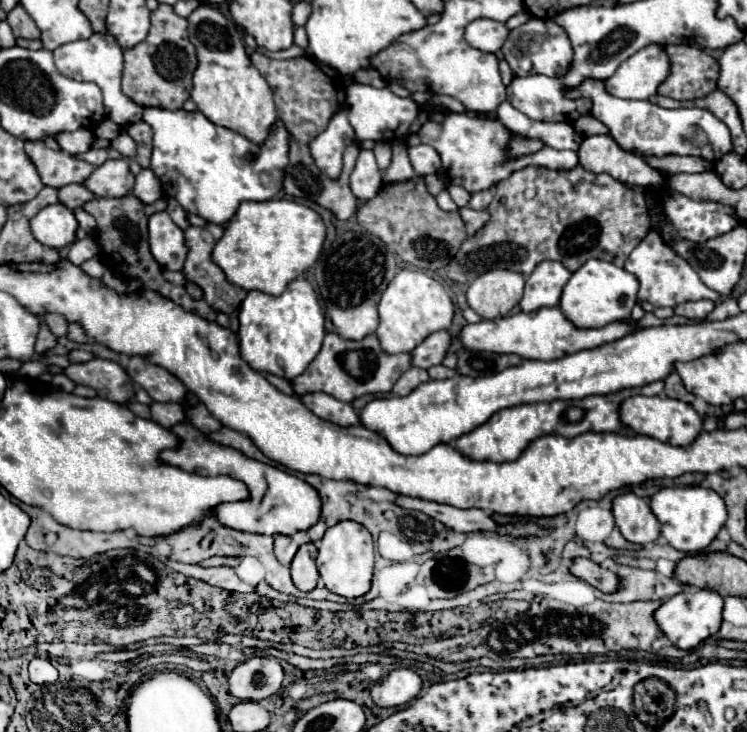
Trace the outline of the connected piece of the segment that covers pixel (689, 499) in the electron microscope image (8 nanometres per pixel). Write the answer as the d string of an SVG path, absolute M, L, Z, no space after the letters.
M686 486L686 488L662 488L650 498L650 508L662 524L662 536L682 552L702 552L718 536L726 524L728 510L722 496L710 488Z

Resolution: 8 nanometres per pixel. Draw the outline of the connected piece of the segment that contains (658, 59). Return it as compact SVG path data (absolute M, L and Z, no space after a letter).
M650 44L620 64L614 76L604 82L606 92L618 98L648 100L656 94L658 84L666 80L668 72L670 62L666 52L662 52L662 46Z

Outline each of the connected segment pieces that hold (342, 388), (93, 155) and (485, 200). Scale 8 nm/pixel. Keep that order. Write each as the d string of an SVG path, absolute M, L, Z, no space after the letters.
M330 332L326 334L318 356L310 362L302 376L292 380L292 386L298 396L324 392L336 400L352 402L364 394L388 394L394 386L394 380L398 380L410 366L412 354L386 354L374 334L362 340L344 340L336 332Z
M90 148L88 152L84 152L82 156L76 156L76 158L82 158L86 162L90 162L92 166L102 166L110 158L120 158L120 154L116 150L112 150L112 148L106 148L106 150L94 150L94 148Z
M490 190L476 192L476 194L472 194L472 198L470 198L470 208L474 208L474 210L486 210L486 208L490 206L492 198L494 198L494 196L492 196Z

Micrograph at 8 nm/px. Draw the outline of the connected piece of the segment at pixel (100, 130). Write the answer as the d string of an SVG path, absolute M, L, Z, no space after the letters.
M102 120L102 124L98 124L96 128L94 128L94 134L98 136L98 138L106 138L106 140L112 140L114 136L118 136L122 132L122 126L118 126L118 124L114 124L112 120Z

